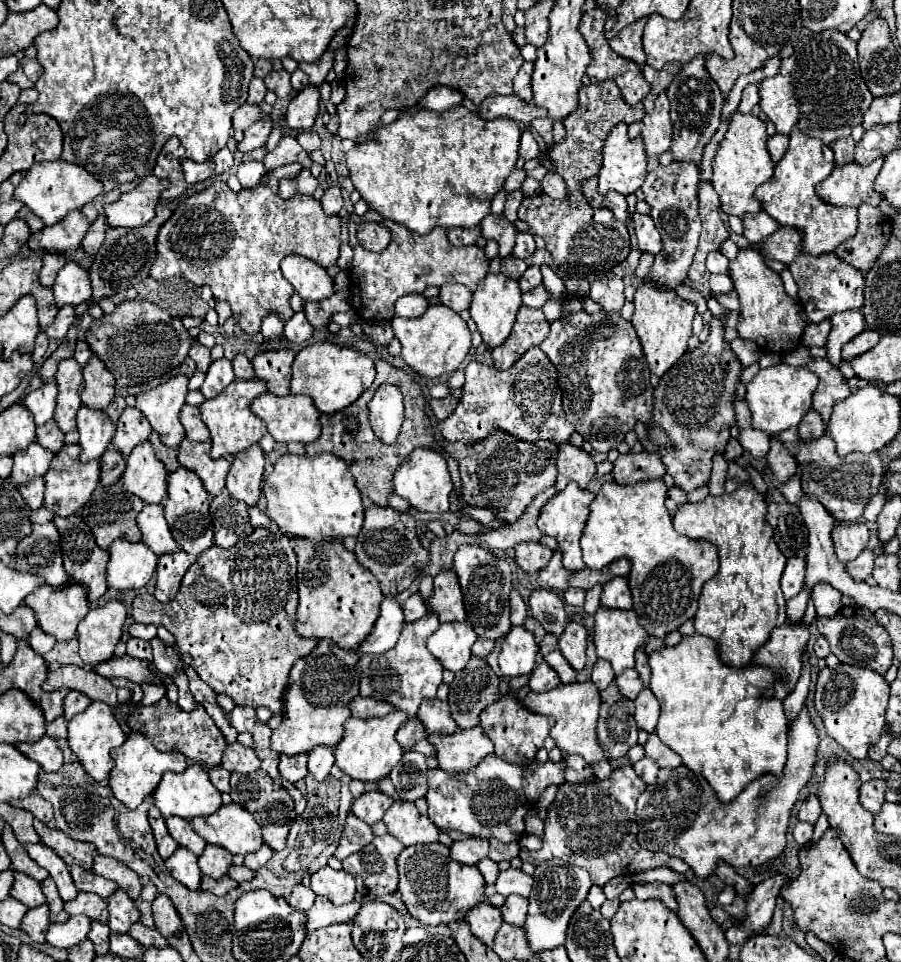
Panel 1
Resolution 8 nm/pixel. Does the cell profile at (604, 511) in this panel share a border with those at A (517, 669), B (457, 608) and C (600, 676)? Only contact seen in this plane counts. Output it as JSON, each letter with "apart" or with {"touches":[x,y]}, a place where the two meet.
{"A":"apart","B":"apart","C":"apart"}

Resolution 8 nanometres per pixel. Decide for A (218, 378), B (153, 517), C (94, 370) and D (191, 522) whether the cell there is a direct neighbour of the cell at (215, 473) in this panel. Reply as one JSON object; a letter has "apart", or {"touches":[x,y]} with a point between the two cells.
{"A":"apart","B":"apart","C":"apart","D":{"touches":[199,478]}}

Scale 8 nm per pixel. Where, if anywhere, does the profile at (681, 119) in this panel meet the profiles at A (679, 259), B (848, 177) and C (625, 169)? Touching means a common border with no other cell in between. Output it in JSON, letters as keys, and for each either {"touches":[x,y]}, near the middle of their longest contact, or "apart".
{"A":{"touches":[688,161]},"B":"apart","C":"apart"}

